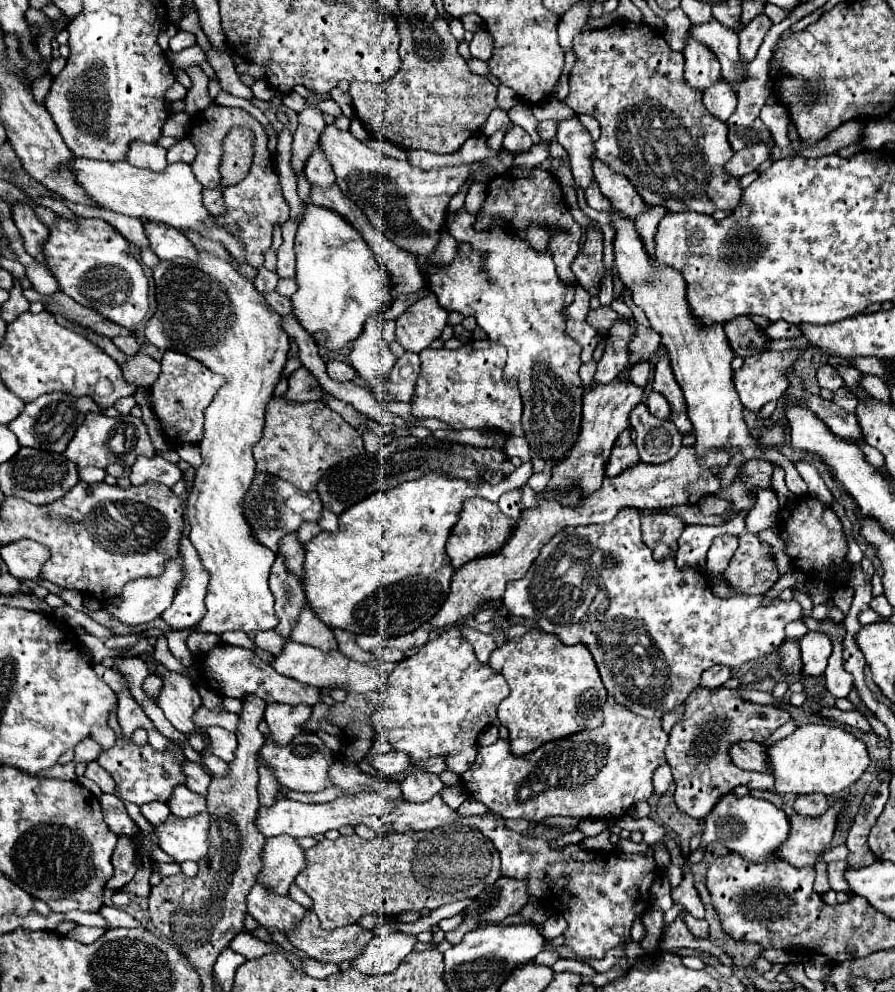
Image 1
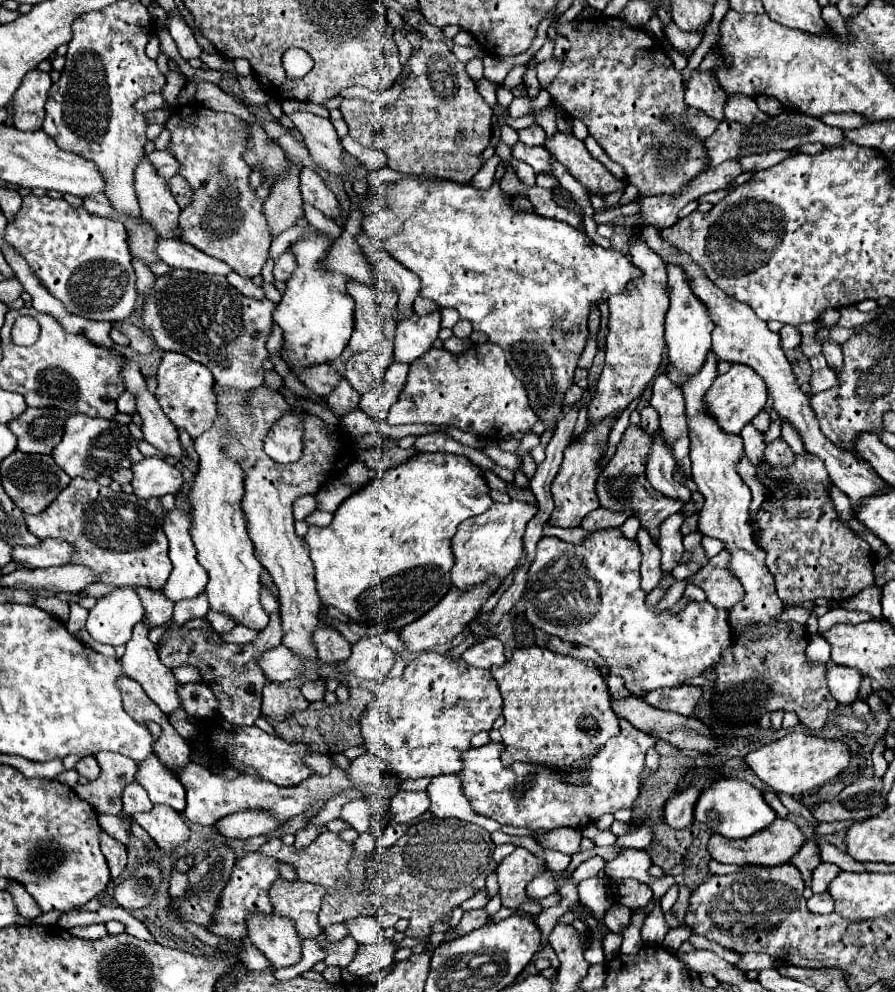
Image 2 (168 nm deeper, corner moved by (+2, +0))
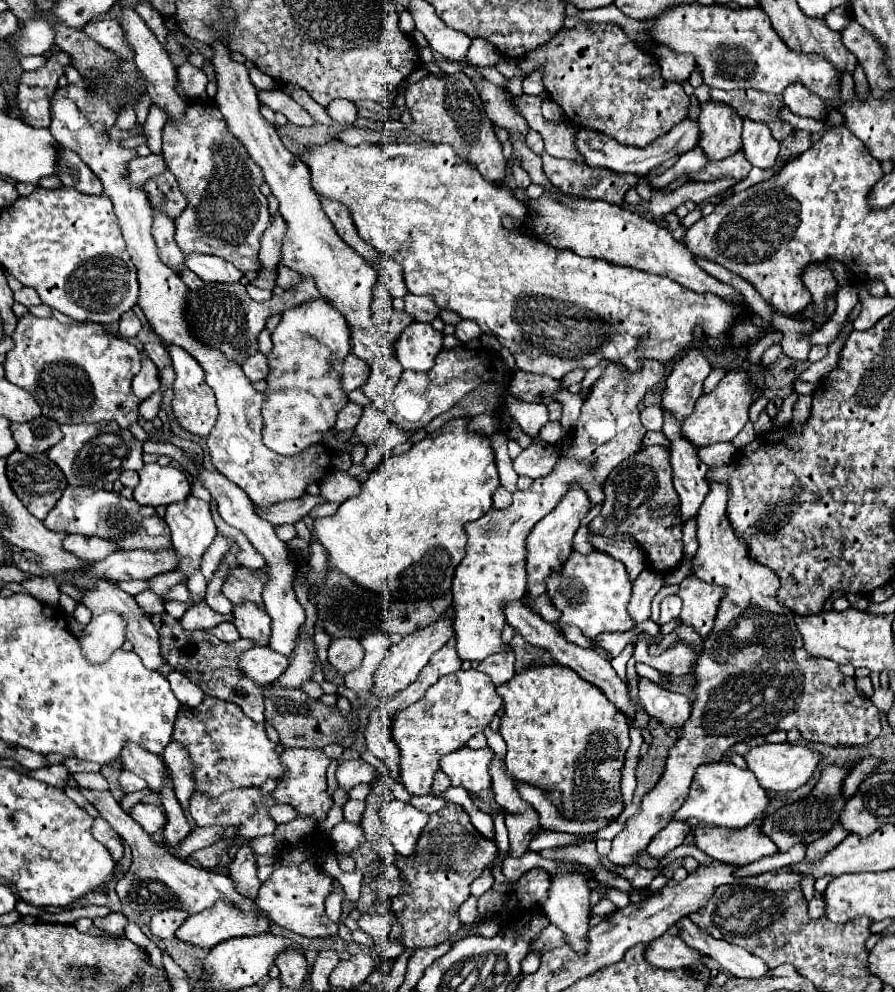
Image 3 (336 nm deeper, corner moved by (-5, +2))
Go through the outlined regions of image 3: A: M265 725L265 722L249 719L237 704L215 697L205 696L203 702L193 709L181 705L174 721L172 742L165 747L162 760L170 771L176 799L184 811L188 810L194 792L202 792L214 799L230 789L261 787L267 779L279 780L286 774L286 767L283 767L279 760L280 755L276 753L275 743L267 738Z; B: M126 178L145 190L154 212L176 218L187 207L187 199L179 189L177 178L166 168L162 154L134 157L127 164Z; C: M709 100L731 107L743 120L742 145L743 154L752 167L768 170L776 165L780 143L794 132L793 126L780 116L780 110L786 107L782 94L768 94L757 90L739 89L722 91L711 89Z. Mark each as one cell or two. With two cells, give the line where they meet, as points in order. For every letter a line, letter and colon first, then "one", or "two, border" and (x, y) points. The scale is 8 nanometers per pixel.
A: two, border (172, 742), (179, 742), (186, 748), (191, 764), (191, 778), (194, 783), (194, 791)
B: two, border (166, 170), (150, 177), (142, 187)
C: two, border (743, 120), (750, 118), (754, 121), (762, 122), (770, 130), (772, 136), (780, 142)

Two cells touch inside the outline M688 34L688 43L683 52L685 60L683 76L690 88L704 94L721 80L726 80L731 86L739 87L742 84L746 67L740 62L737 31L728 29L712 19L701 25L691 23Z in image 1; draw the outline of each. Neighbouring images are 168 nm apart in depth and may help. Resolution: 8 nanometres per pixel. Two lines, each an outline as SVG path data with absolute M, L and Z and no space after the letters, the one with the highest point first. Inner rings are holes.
M712 19L701 25L691 23L688 34L699 44L706 45L718 58L723 80L731 86L739 87L742 84L746 67L740 62L737 31L728 29Z
M688 36L683 55L685 60L684 80L695 92L704 94L707 89L713 88L714 84L723 80L718 58L706 45L699 44L698 41Z

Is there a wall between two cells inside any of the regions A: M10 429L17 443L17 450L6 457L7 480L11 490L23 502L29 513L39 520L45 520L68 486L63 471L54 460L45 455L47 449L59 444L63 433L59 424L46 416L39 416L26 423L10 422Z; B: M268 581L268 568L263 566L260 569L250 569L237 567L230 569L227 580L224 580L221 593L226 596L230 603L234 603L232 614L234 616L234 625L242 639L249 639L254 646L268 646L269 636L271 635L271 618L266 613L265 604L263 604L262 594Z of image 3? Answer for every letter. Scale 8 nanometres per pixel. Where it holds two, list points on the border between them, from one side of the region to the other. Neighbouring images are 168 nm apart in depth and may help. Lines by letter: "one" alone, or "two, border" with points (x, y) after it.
A: two, border (17, 450), (28, 454), (35, 452), (44, 453)
B: two, border (234, 605), (250, 601), (265, 610)

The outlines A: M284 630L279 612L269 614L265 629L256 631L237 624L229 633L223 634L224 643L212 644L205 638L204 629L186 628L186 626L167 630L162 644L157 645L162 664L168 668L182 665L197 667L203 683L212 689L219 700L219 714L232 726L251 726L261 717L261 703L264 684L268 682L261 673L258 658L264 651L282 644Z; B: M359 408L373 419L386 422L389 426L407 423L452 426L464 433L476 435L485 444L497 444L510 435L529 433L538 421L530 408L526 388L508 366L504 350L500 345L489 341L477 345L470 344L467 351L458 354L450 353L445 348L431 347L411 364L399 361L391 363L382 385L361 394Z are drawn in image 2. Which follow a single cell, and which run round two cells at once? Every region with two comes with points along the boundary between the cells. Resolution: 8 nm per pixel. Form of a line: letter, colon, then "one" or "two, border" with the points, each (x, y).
A: two, border (259, 631), (251, 643), (224, 642)
B: two, border (410, 364), (405, 384), (399, 392), (397, 399), (389, 407), (386, 421)

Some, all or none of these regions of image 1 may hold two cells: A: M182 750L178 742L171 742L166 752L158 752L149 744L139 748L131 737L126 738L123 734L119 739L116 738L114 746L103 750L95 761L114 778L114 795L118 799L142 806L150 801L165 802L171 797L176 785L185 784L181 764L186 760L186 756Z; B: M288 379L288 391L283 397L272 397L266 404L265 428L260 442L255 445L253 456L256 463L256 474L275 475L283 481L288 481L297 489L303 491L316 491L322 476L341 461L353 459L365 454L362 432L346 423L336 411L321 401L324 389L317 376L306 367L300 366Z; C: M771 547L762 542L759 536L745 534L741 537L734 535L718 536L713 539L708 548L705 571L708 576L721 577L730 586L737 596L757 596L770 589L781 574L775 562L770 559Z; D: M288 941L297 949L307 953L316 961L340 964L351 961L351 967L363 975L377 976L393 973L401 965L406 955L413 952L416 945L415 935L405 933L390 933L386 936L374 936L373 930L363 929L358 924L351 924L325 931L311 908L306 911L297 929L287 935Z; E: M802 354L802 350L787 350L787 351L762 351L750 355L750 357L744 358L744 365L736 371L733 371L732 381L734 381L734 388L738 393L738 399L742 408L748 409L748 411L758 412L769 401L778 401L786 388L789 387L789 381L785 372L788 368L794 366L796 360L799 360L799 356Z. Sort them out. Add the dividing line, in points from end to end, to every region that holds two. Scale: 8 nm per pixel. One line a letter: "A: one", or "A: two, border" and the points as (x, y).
A: one
B: two, border (282, 398), (299, 402), (320, 400)
C: two, border (737, 537), (737, 546), (721, 576)
D: two, border (375, 936), (363, 948), (351, 961)
E: one

